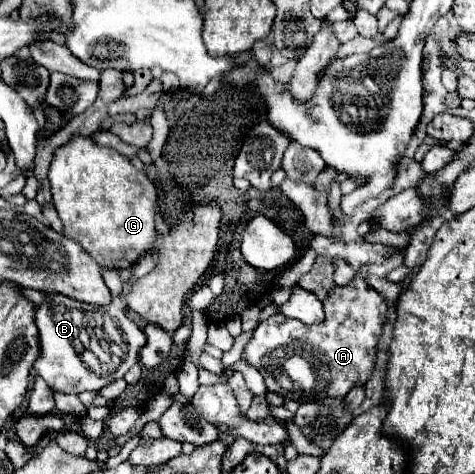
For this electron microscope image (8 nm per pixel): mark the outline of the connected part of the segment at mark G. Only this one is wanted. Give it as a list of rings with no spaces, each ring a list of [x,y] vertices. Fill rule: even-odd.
[[[77,139],[63,145],[53,157],[49,169],[53,203],[63,223],[63,235],[77,241],[101,267],[105,269],[129,269],[141,257],[151,253],[155,245],[155,205],[157,187],[147,179],[143,171],[137,171],[127,157],[109,147],[99,147],[93,139]]]

